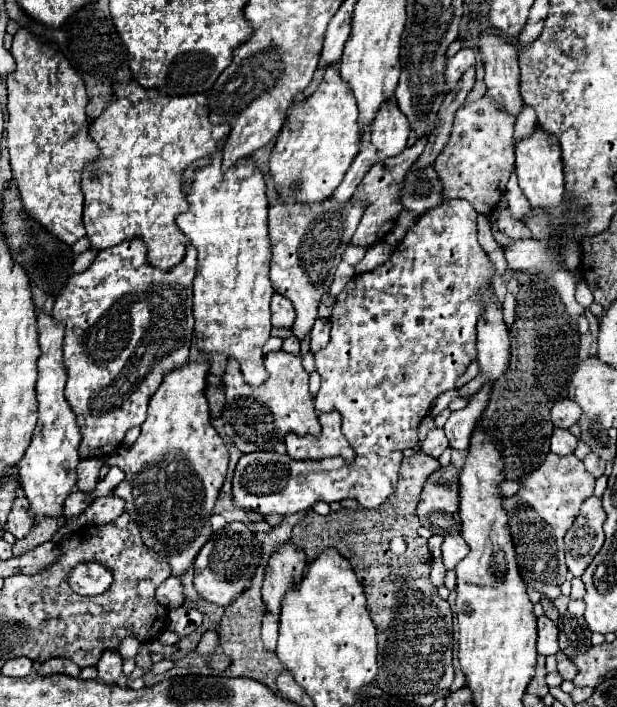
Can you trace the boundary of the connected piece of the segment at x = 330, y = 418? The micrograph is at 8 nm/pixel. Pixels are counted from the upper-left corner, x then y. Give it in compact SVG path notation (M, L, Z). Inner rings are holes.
M326 412L320 416L322 422L322 434L318 438L314 436L296 436L296 434L288 434L284 444L288 448L288 456L294 460L324 460L324 458L334 458L334 456L342 456L344 462L354 462L354 450L350 448L348 440L344 438L342 430L340 430L340 414L338 412Z

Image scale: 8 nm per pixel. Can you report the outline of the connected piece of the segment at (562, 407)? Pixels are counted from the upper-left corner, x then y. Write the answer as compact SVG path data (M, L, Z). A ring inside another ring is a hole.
M568 398L556 402L550 410L552 424L560 426L560 428L570 428L572 424L576 424L578 418L580 418L580 406Z

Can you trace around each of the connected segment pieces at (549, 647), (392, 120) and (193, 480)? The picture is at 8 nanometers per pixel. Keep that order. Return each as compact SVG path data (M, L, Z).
M546 616L538 618L538 654L554 656L558 652L558 628Z
M388 100L380 108L376 122L372 124L372 134L370 142L376 146L376 156L378 162L384 158L392 158L400 154L406 148L410 128L408 128L408 118L398 110L396 102Z
M198 360L198 362L186 362L182 368L176 368L172 372L168 372L164 376L164 382L162 386L152 394L150 398L150 404L148 404L148 418L146 422L140 426L140 436L136 440L134 446L123 449L119 448L114 454L106 456L104 458L105 464L109 467L117 466L126 474L124 480L112 490L112 496L116 498L122 498L126 502L126 512L132 514L132 520L140 526L140 534L144 538L144 544L150 548L150 550L156 550L160 554L164 554L164 558L168 558L168 564L170 564L170 570L172 570L172 576L184 576L184 572L194 564L194 558L196 554L200 552L200 548L206 544L206 540L210 538L212 534L212 526L210 526L210 516L212 516L212 508L216 504L216 498L218 498L218 492L220 492L220 486L224 482L224 476L226 476L226 468L228 468L228 450L226 450L226 444L224 440L218 436L218 432L214 430L214 426L210 424L210 414L208 414L208 402L204 398L204 386L206 386L206 374L208 374L208 362L204 360Z

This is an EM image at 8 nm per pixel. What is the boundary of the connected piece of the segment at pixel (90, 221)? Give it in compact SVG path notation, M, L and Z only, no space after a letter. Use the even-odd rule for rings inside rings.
M138 82L114 86L114 100L90 124L90 138L100 148L100 156L86 166L82 174L84 192L84 228L90 250L106 250L124 240L140 238L148 248L148 264L152 268L170 270L184 258L186 236L176 226L176 216L186 210L184 172L198 158L218 152L218 144L226 142L230 126L214 126L208 122L208 104L204 94L194 96L162 96L154 88L142 88Z

